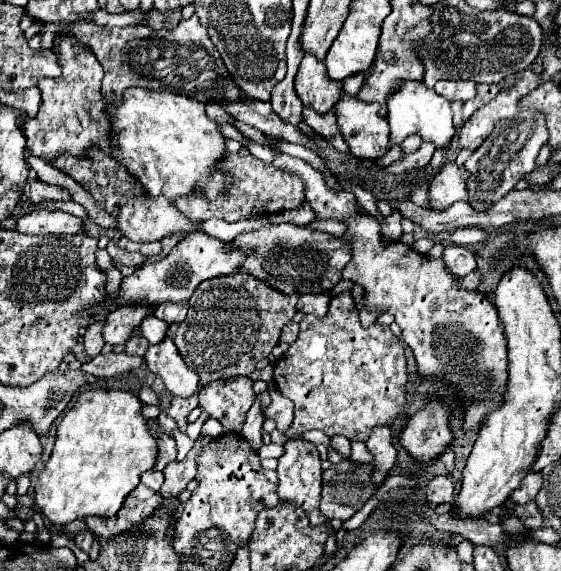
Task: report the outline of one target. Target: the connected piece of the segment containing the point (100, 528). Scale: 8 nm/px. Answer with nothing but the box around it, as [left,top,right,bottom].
[85,484,163,540]

